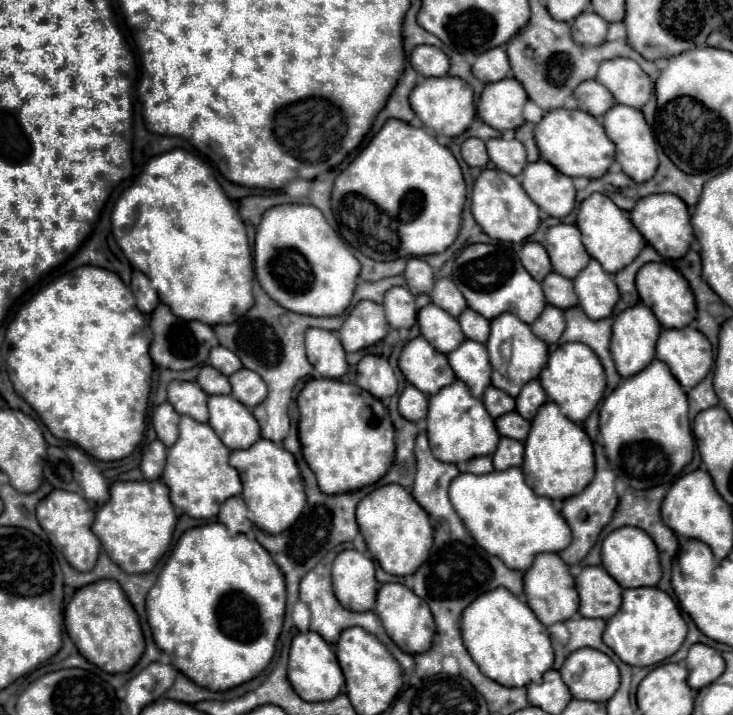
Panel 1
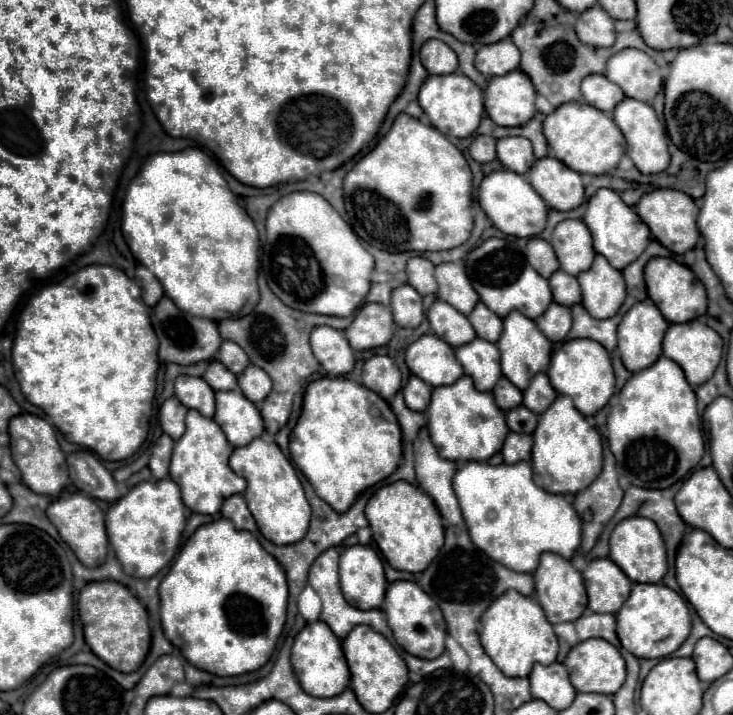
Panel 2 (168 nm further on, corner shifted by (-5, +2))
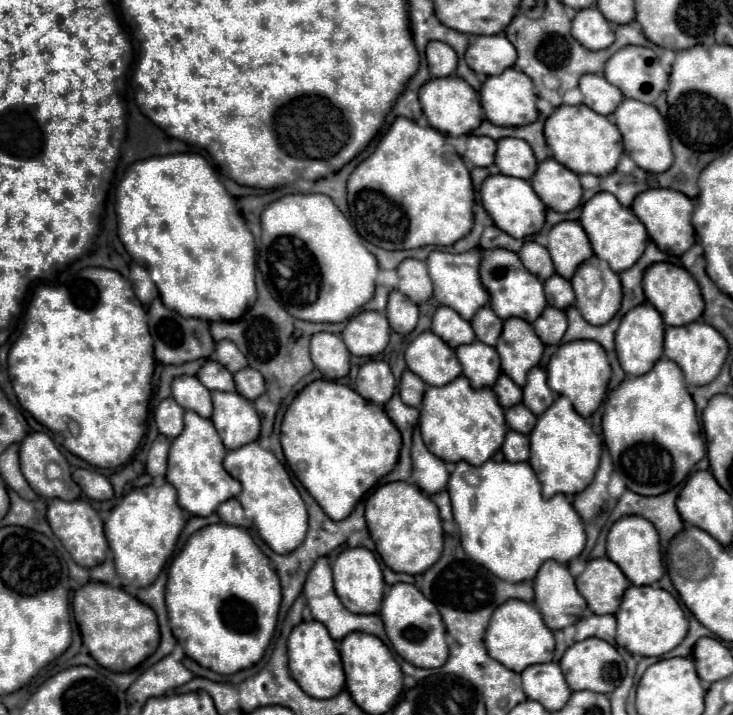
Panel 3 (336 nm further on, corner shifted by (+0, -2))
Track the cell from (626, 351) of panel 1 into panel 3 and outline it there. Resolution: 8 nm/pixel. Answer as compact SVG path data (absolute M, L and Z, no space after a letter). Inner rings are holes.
M648 302L632 308L622 318L620 328L616 332L616 352L624 372L630 376L642 376L644 372L648 372L662 356L662 342L664 342L664 322L660 312L656 312L656 308L652 308Z

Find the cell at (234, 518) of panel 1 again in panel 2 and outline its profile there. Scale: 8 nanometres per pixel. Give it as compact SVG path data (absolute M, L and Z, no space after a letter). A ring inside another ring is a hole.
M241 494L231 496L229 500L225 500L225 504L221 508L221 516L231 520L237 530L249 530L249 532L257 530L255 520L253 520L253 516L251 516L251 512L245 504L245 498Z

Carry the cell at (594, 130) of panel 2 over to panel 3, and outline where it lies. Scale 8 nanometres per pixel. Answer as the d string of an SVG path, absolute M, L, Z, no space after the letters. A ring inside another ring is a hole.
M584 104L558 106L554 114L546 120L544 134L552 158L556 158L560 164L564 164L576 174L596 174L596 176L610 174L624 152L622 136L616 124L608 116L600 116L598 112L592 112L592 108Z

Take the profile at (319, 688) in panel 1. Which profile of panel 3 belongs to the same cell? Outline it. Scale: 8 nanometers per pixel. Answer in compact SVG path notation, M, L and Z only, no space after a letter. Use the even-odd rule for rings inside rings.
M316 620L300 622L298 626L294 626L288 638L288 664L294 680L312 698L332 698L340 690L344 690L344 670L340 664L340 652L336 648L336 640L332 640L324 624Z

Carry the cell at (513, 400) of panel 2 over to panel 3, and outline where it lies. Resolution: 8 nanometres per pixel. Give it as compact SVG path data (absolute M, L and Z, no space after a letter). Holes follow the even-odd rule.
M500 374L500 378L496 380L496 384L492 388L498 394L498 400L500 400L502 408L510 408L510 406L522 402L522 388L516 386L512 382L512 378L508 378L504 374Z

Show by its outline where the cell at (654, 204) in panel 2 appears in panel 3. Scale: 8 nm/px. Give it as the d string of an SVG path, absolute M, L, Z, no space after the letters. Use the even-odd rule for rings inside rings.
M650 188L636 196L632 210L642 220L650 238L656 242L656 246L662 252L668 252L672 256L682 256L696 242L694 228L690 222L692 212L694 212L694 202L686 194L678 190L670 190L670 188Z

